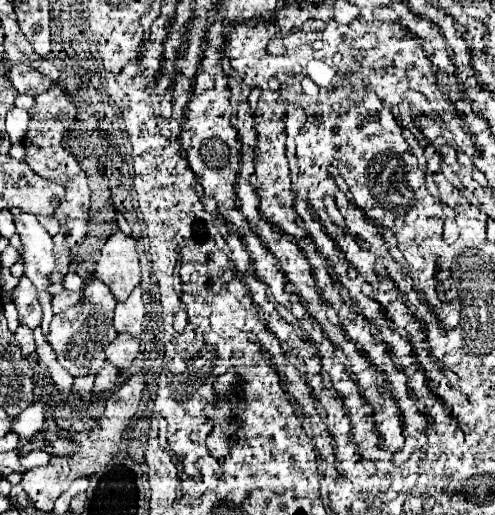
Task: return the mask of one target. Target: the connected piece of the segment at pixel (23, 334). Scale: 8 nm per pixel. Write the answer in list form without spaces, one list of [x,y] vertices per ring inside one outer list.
[[[18,326],[16,342],[18,342],[24,356],[30,356],[34,352],[34,338],[32,338],[32,330],[28,326]]]

